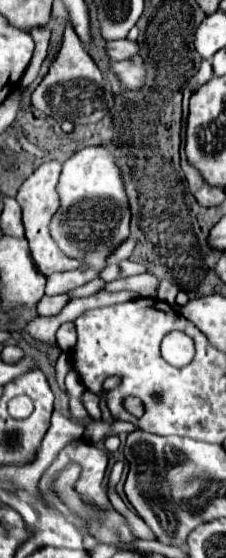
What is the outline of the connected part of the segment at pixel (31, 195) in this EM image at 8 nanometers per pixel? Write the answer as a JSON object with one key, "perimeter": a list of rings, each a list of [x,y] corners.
{"perimeter":[[[47,162],[43,166],[37,168],[37,172],[33,172],[19,188],[17,192],[17,202],[23,210],[23,226],[25,226],[25,234],[27,234],[27,242],[29,242],[29,250],[31,250],[31,258],[37,266],[37,270],[41,270],[43,276],[51,276],[53,272],[63,272],[63,270],[73,270],[77,266],[81,266],[79,262],[73,262],[73,258],[65,258],[65,254],[61,254],[61,250],[57,250],[57,246],[53,246],[53,238],[49,238],[49,218],[57,212],[57,180],[59,180],[59,172],[61,172],[61,162]]]}

